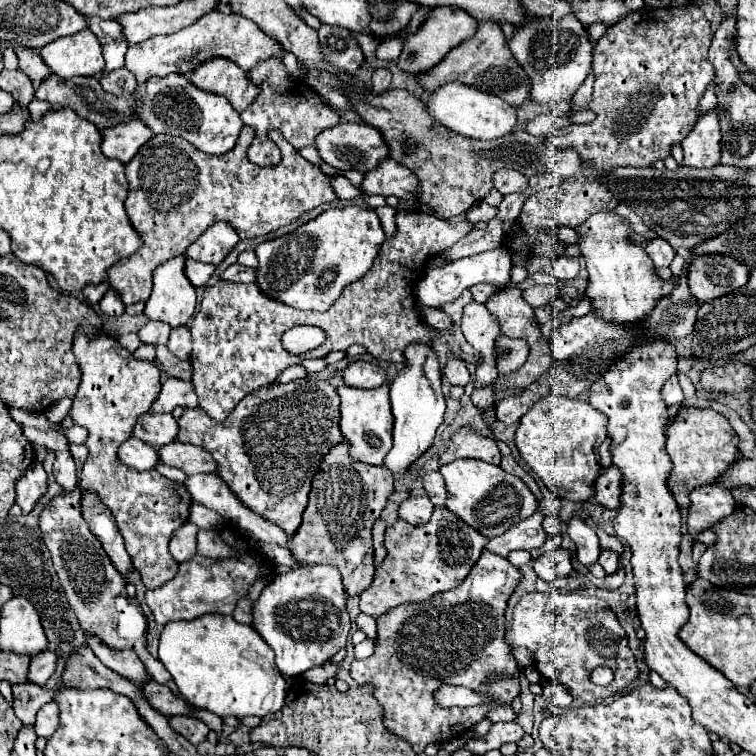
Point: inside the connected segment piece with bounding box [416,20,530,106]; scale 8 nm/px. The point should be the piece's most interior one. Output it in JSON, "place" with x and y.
{"place":[485,61]}

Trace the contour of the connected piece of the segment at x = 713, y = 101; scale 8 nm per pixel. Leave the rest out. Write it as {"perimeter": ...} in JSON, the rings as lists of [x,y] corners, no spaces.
{"perimeter":[[[710,82],[710,86],[706,88],[704,96],[700,98],[700,112],[702,112],[702,114],[704,114],[704,112],[708,112],[708,110],[712,110],[712,108],[718,104],[718,98],[716,98],[716,90],[718,90],[716,82]]]}

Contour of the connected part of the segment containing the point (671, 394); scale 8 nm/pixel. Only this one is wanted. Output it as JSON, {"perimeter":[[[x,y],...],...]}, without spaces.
{"perimeter":[[[672,374],[672,376],[666,380],[666,384],[662,386],[660,396],[662,396],[662,400],[664,400],[668,406],[678,406],[678,404],[684,400],[682,388],[680,388],[680,384],[678,384],[678,376],[676,376],[676,374]]]}

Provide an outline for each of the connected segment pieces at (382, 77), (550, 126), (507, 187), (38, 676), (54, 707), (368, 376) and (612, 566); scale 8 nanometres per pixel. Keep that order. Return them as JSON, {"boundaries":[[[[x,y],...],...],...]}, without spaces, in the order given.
{"boundaries":[[[[388,68],[374,70],[374,74],[372,74],[372,94],[384,94],[390,86],[390,80],[392,80],[392,74],[390,74]]],[[[540,114],[540,116],[536,116],[534,120],[528,122],[526,132],[532,134],[532,136],[546,136],[548,132],[552,132],[552,130],[556,130],[556,128],[562,128],[562,126],[566,126],[566,124],[570,124],[568,116],[564,116],[564,118],[556,118],[556,116]]],[[[502,168],[494,174],[494,188],[504,196],[512,194],[512,192],[522,192],[528,188],[528,178],[524,174],[520,174],[518,170]]],[[[44,650],[42,654],[36,654],[30,660],[28,668],[28,680],[34,684],[46,684],[46,680],[54,674],[56,668],[56,656],[50,650]]],[[[50,702],[50,704],[42,706],[38,716],[36,716],[36,734],[44,736],[44,738],[50,738],[58,726],[60,726],[60,708],[58,708],[58,704]]],[[[368,360],[350,362],[346,370],[342,372],[344,384],[352,388],[376,388],[386,382],[386,372],[376,364]]],[[[604,550],[600,553],[598,563],[603,567],[607,575],[614,574],[617,571],[619,556],[611,550]]]]}

